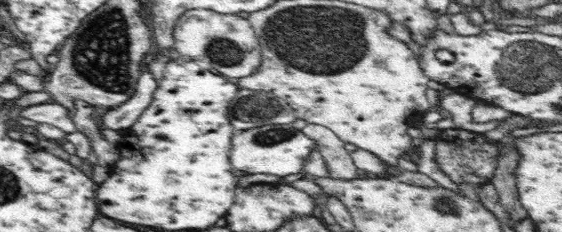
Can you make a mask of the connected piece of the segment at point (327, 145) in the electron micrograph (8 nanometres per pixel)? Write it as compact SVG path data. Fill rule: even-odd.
M309 124L302 132L318 145L318 151L329 167L329 178L353 180L357 178L357 167L345 150L344 143L329 128Z

